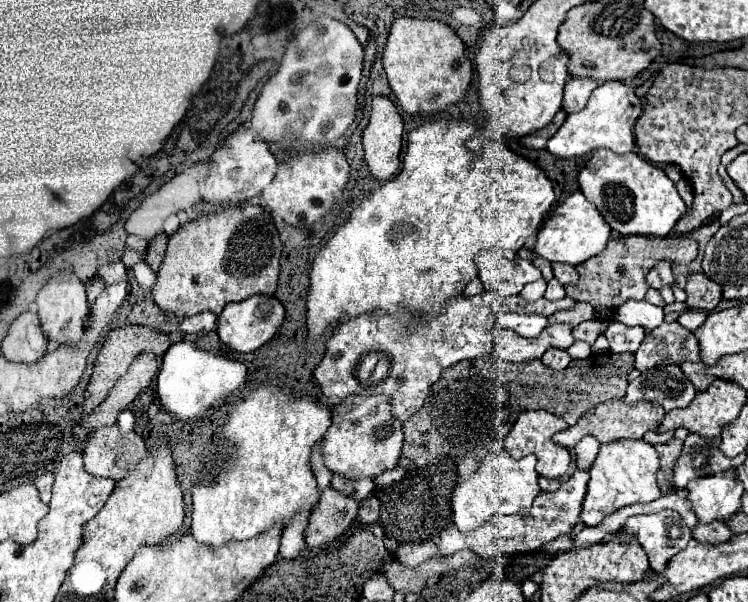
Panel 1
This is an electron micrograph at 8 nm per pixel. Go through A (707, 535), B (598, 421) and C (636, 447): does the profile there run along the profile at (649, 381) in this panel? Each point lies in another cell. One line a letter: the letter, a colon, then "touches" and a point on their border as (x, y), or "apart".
A: apart
B: touches (645, 399)
C: apart

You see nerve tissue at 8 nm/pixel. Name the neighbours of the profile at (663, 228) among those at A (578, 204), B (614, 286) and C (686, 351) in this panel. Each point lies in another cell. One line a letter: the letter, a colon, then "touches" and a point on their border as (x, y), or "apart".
A: touches (597, 211)
B: touches (643, 235)
C: apart

